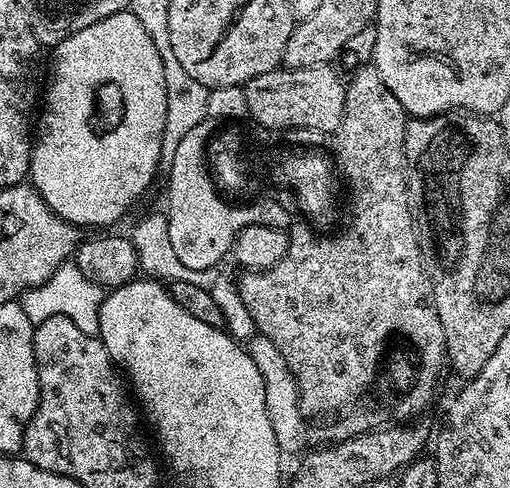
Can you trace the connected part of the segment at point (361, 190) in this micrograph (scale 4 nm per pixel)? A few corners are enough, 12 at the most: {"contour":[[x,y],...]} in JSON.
{"contour":[[364,66],[334,163],[351,225],[296,223],[237,280],[294,372],[358,368],[347,436],[430,406],[445,330],[407,194],[408,114]]}

